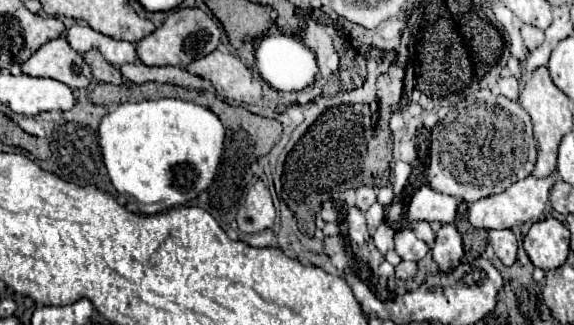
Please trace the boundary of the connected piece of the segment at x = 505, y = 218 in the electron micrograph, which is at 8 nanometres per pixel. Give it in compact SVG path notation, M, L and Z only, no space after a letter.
M555 173L545 177L545 179L535 179L535 177L527 177L523 181L513 183L507 191L499 193L499 195L491 195L485 199L479 199L475 203L469 205L469 223L475 229L511 229L515 225L523 225L527 221L537 221L541 217L541 213L545 211L547 205L547 195L549 189L555 181Z

